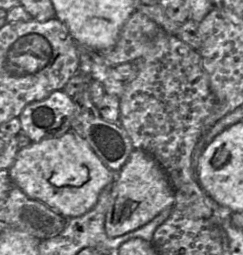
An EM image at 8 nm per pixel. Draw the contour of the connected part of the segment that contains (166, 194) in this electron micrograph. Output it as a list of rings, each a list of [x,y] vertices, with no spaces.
[[[133,149],[112,185],[105,220],[106,235],[114,238],[134,231],[149,223],[164,209],[173,207],[174,203],[174,190],[164,169],[149,153]]]

